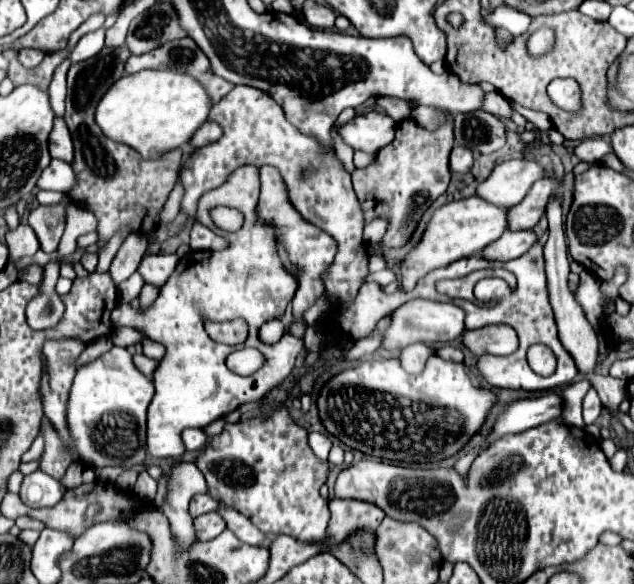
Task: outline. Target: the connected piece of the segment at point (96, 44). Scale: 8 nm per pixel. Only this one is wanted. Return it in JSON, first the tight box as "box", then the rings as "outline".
{"box":[71,18,117,62],"outline":[[[109,18],[103,28],[85,34],[85,36],[77,42],[77,46],[71,50],[71,60],[73,60],[73,62],[81,62],[81,60],[87,60],[87,58],[95,56],[95,54],[103,48],[105,30],[107,30],[111,24],[115,24],[115,20],[117,20],[117,18]]]}

